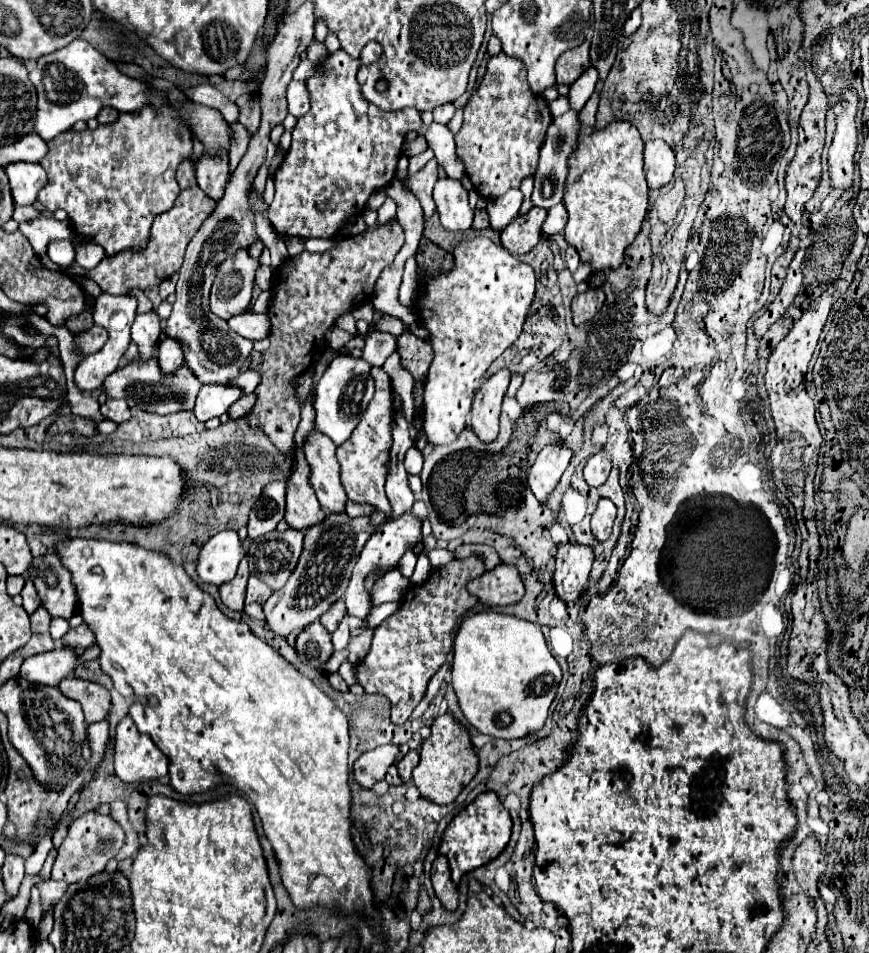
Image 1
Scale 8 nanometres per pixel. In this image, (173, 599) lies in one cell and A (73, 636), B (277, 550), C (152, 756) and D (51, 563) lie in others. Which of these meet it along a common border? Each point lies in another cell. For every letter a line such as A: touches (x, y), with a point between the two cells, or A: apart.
A: touches (90, 631)
B: apart
C: touches (152, 741)
D: touches (71, 578)

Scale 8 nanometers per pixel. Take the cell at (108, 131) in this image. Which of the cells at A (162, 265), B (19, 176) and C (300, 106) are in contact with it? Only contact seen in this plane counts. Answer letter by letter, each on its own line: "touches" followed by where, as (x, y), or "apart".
A: touches (149, 231)
B: touches (47, 178)
C: apart

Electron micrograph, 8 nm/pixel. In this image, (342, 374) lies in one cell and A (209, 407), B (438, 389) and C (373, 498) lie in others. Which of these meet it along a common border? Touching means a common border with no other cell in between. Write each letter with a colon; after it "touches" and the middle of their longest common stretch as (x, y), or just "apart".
A: apart
B: apart
C: touches (365, 409)

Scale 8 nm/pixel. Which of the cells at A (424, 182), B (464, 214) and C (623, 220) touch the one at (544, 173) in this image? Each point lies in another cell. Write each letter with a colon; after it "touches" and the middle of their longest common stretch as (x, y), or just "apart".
A: apart
B: apart
C: touches (568, 164)

